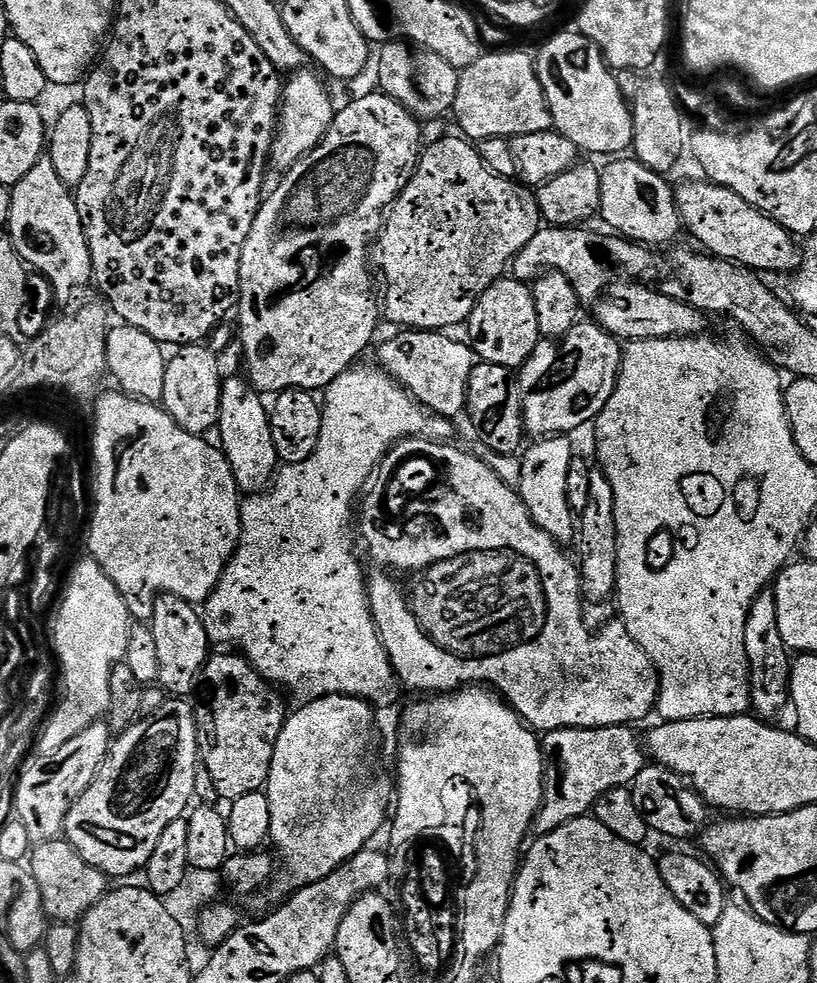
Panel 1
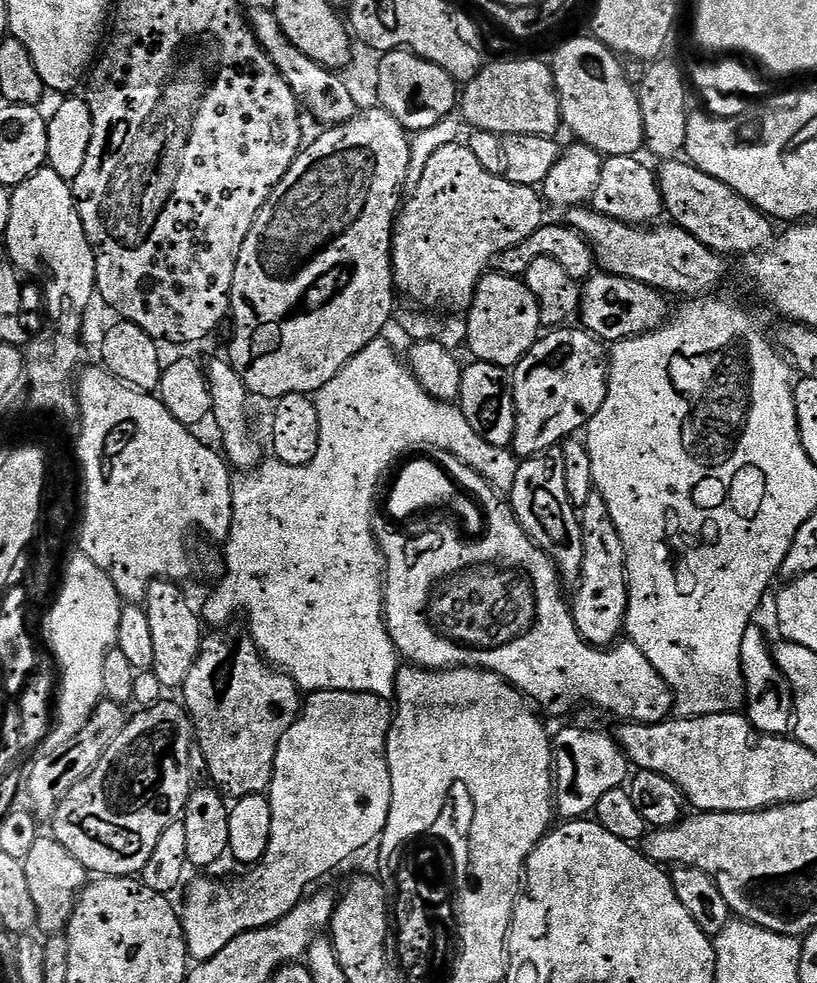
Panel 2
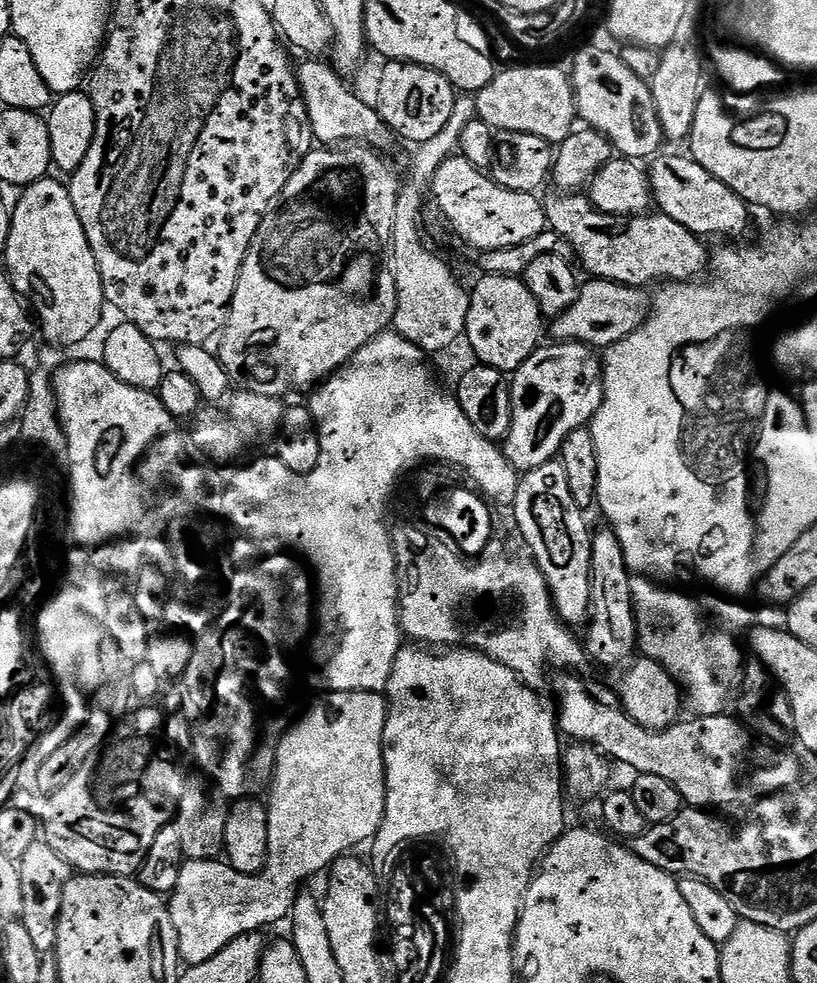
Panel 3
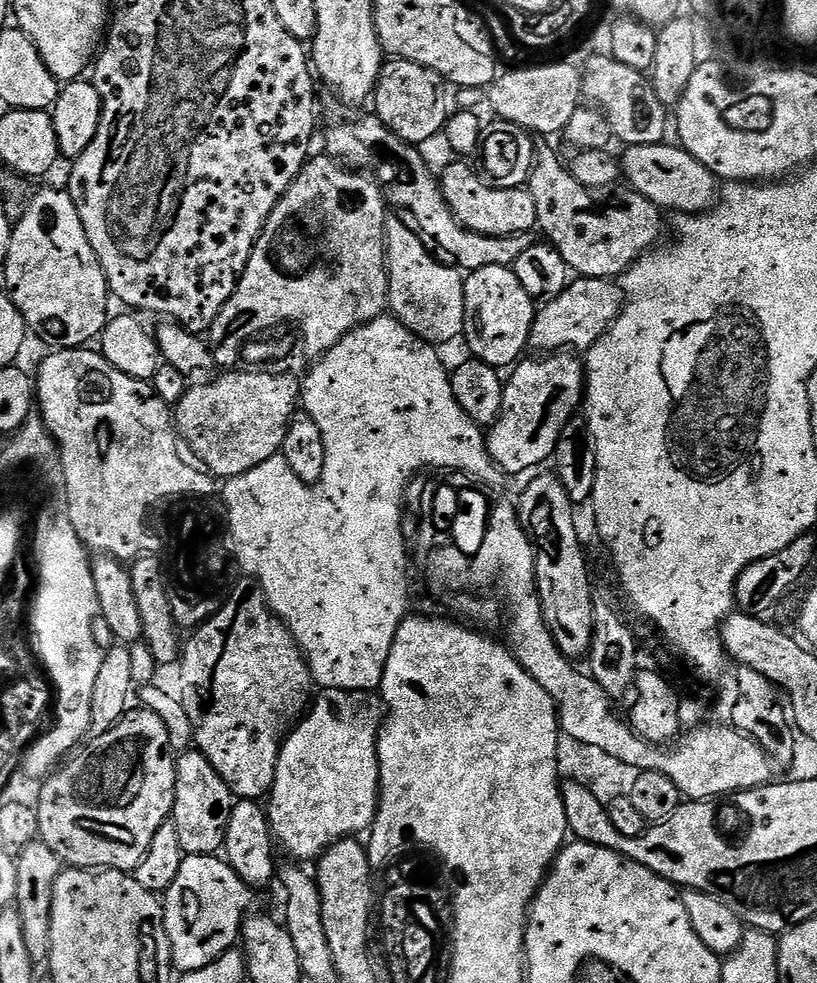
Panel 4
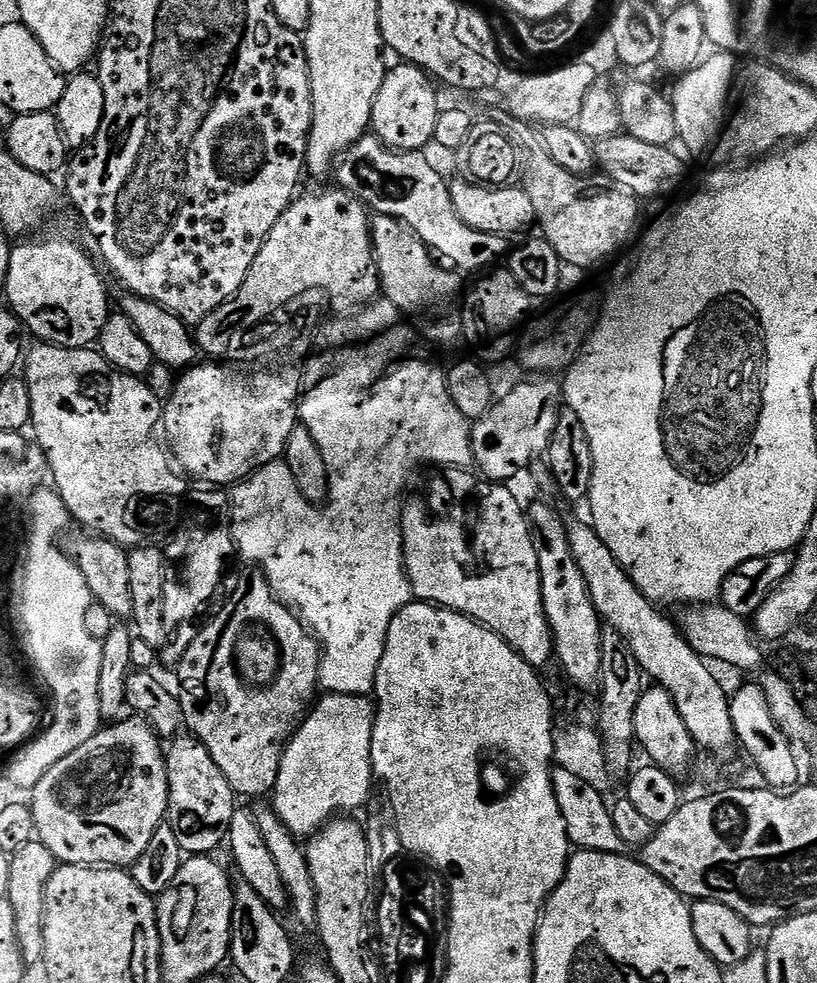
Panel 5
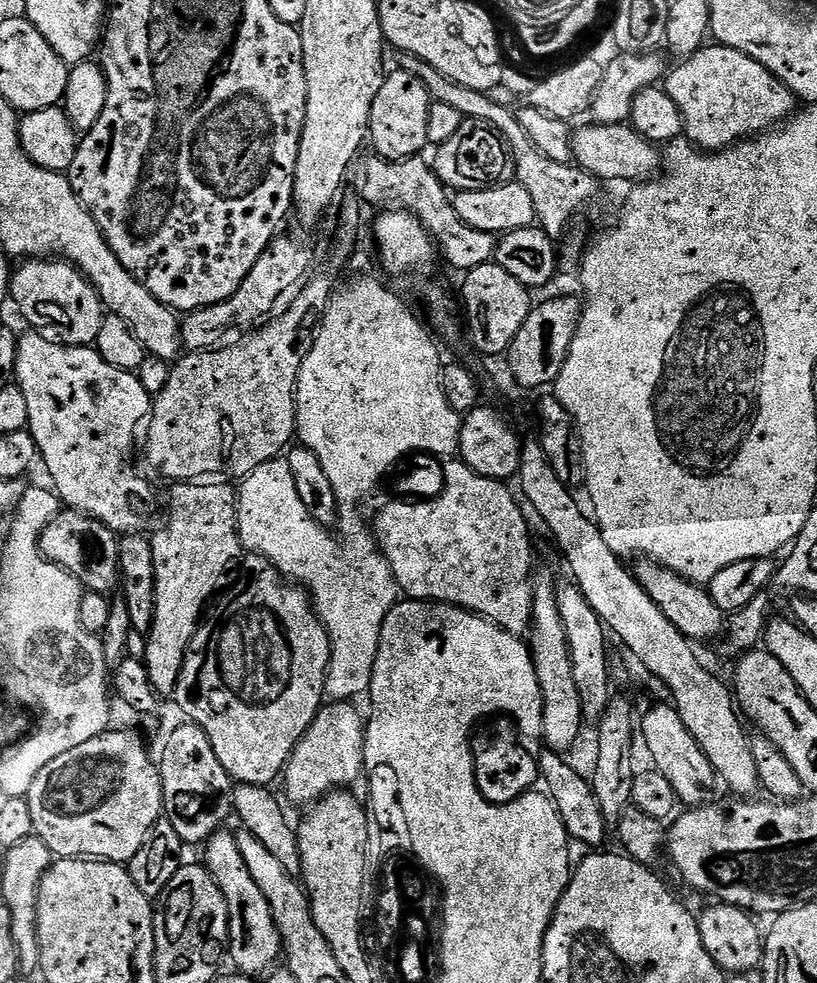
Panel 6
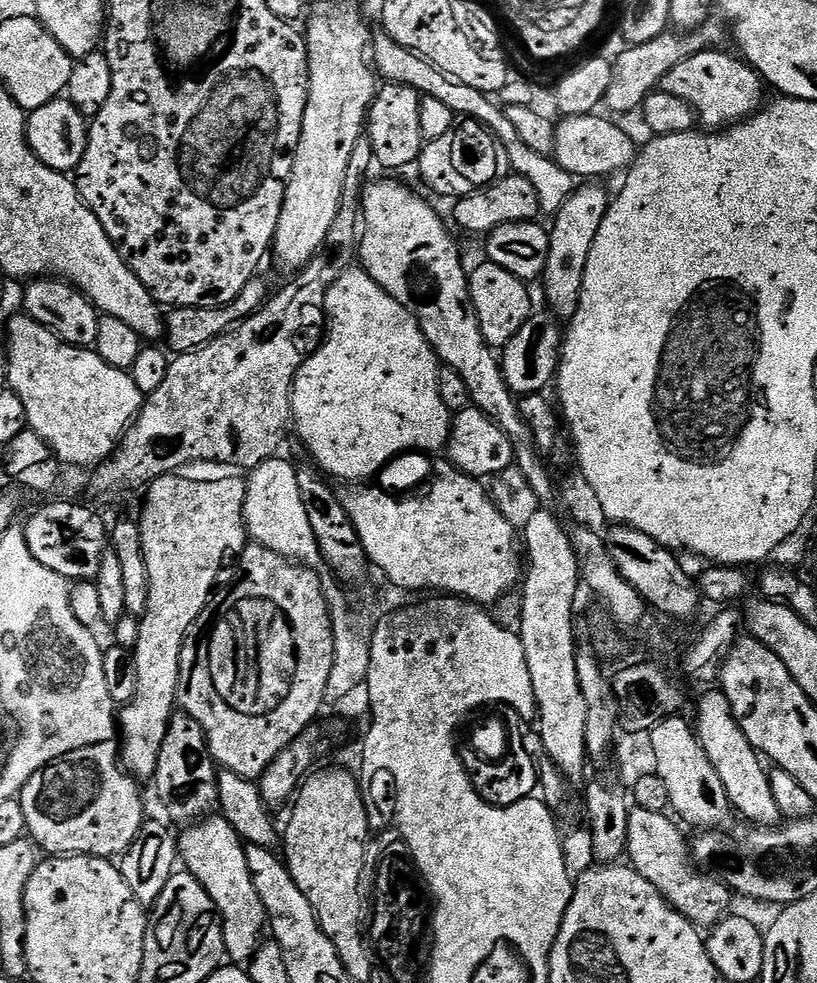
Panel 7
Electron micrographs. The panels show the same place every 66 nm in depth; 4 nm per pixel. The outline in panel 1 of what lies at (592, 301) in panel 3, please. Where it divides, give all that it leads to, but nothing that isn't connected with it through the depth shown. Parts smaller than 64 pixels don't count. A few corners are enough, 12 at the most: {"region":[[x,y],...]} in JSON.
{"region":[[640,282],[599,301],[621,342],[700,338],[709,317]]}

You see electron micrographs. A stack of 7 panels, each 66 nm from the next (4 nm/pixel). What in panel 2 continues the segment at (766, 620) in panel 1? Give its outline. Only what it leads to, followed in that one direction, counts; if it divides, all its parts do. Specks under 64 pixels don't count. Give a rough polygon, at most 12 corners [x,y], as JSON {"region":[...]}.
{"region":[[764,632],[742,638],[748,721],[759,732],[794,728],[792,688]]}

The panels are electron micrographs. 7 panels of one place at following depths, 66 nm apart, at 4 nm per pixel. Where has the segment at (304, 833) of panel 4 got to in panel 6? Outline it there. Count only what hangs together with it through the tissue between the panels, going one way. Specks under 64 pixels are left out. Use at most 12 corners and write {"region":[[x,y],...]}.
{"region":[[328,702],[292,751],[282,785],[296,804],[364,772],[366,720]]}

